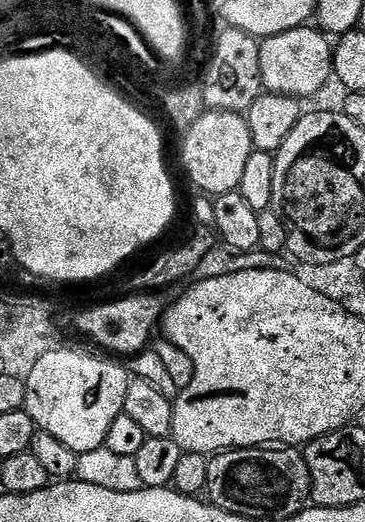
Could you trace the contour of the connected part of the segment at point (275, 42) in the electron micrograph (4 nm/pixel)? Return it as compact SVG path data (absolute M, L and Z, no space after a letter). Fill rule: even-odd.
M305 24L290 32L275 34L260 42L260 67L264 90L269 94L285 94L291 98L307 100L312 98L324 85L333 81L333 43L329 35Z

